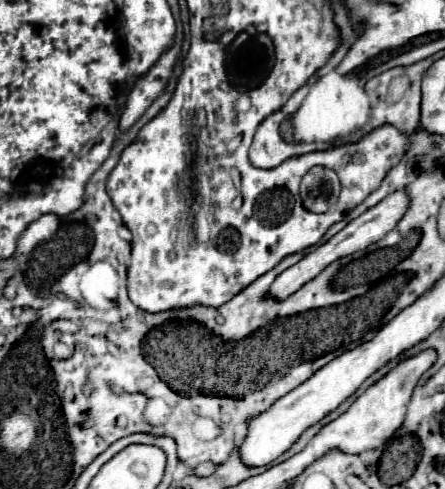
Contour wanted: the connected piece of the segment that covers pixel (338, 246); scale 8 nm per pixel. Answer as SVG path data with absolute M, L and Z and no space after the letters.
M395 191L395 193L387 195L379 205L371 207L369 211L365 211L363 215L359 215L357 219L353 219L351 223L347 223L347 227L345 227L343 231L339 231L339 233L337 233L335 237L331 237L327 243L319 245L313 253L309 253L307 257L303 257L297 265L293 265L293 267L289 267L287 271L283 271L283 273L273 281L271 293L275 293L275 299L285 299L285 297L289 297L291 293L295 293L301 285L305 285L307 281L311 281L313 277L317 277L317 275L319 275L327 265L331 265L333 261L337 261L337 259L341 259L341 257L347 257L347 255L351 255L351 253L355 253L355 251L361 251L361 249L365 249L367 245L379 241L387 231L391 231L391 229L397 225L397 221L403 217L405 209L407 209L407 195L405 195L405 191Z

